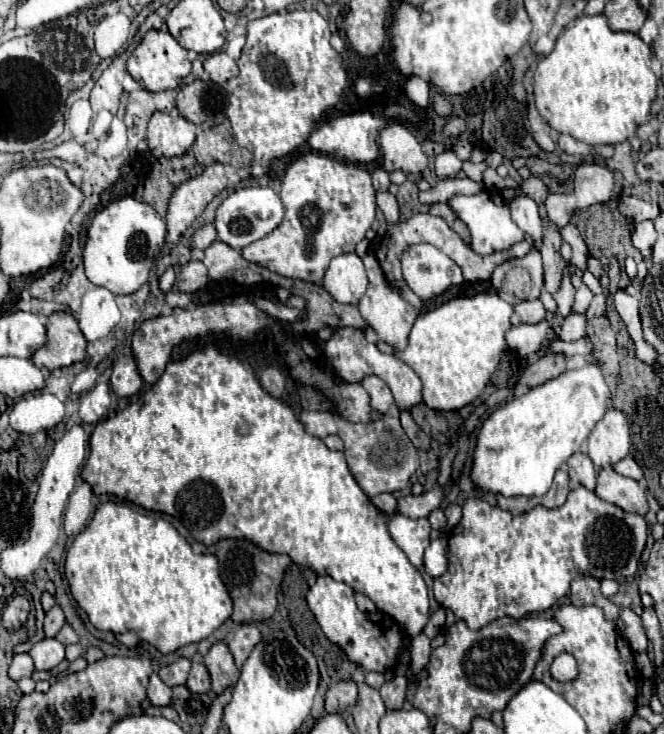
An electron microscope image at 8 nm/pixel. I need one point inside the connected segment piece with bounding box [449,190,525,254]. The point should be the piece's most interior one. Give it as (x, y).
(486, 214)

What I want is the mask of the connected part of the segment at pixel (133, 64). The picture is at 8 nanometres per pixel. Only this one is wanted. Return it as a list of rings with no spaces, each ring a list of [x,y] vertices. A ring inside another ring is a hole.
[[[149,30],[143,36],[141,44],[129,56],[127,70],[149,92],[163,92],[169,88],[177,88],[183,82],[183,78],[191,72],[191,62],[187,58],[187,50],[179,46],[179,42],[169,32]]]

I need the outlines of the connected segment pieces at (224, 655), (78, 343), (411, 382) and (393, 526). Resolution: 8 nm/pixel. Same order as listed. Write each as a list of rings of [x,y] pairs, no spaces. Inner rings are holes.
[[[225,642],[213,644],[203,660],[205,660],[205,666],[211,674],[213,694],[221,694],[225,688],[235,686],[235,682],[239,678],[239,670],[237,670],[233,656],[231,656]]]
[[[55,312],[47,318],[47,344],[33,354],[33,364],[55,370],[85,358],[87,342],[77,320],[67,312]]]
[[[337,328],[335,334],[325,344],[325,356],[331,362],[335,374],[339,378],[347,380],[347,382],[361,382],[369,374],[375,374],[377,378],[385,380],[387,386],[393,392],[395,406],[399,410],[411,410],[413,406],[417,406],[423,400],[421,398],[421,380],[419,380],[419,376],[405,362],[401,362],[397,356],[379,352],[375,348],[375,344],[369,344],[365,340],[363,332],[357,330],[357,328]]]
[[[397,514],[389,522],[389,532],[397,546],[407,554],[411,564],[419,570],[423,566],[423,552],[431,542],[431,524],[427,518],[407,518]]]

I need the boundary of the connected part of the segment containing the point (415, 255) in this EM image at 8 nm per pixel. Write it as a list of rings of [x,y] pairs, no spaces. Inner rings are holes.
[[[431,244],[407,248],[401,262],[407,286],[421,300],[439,296],[449,286],[459,286],[465,282],[461,268],[447,254]]]

